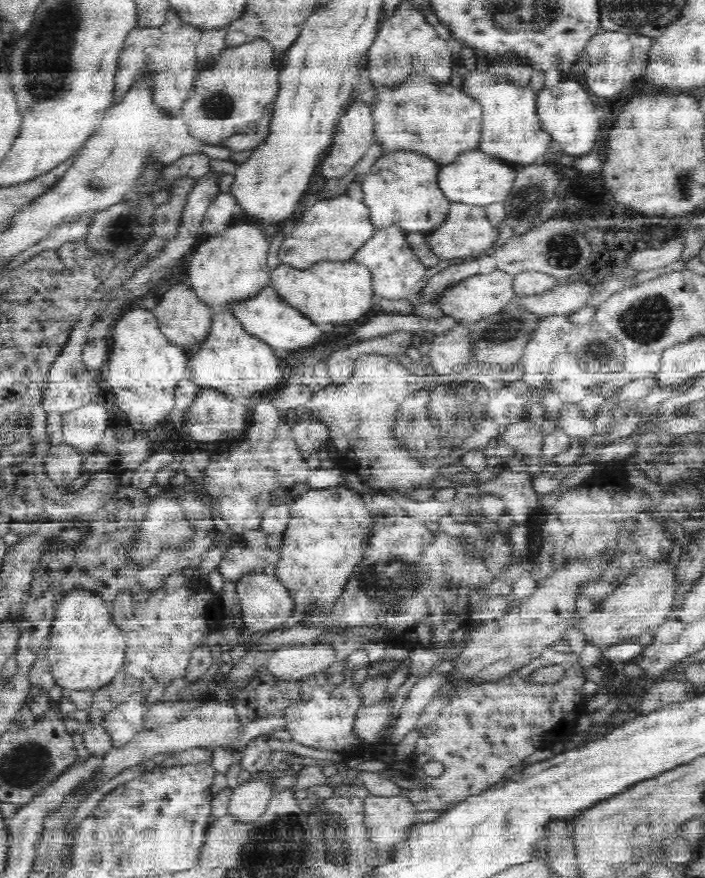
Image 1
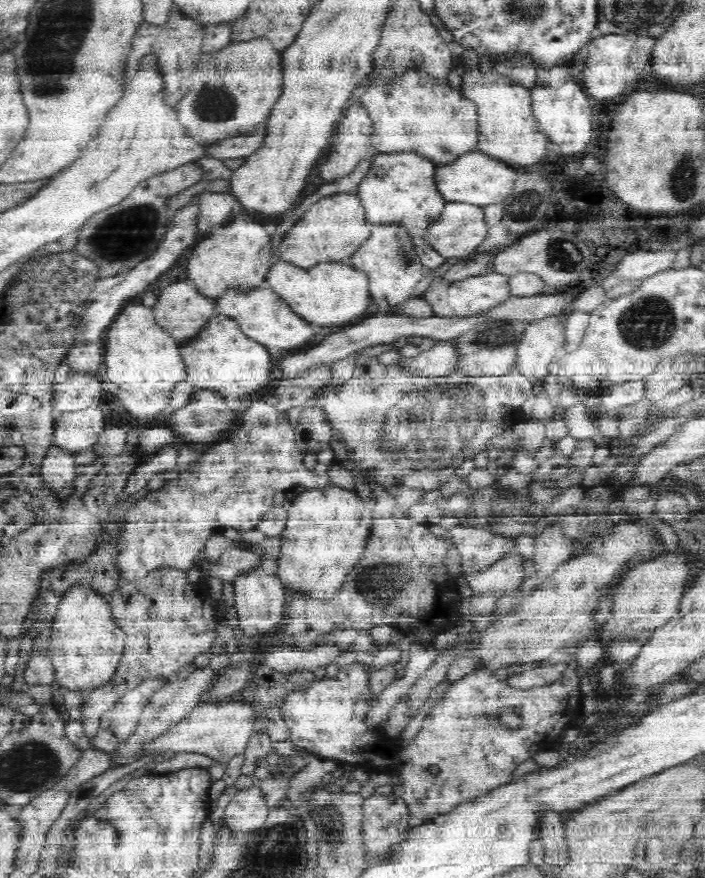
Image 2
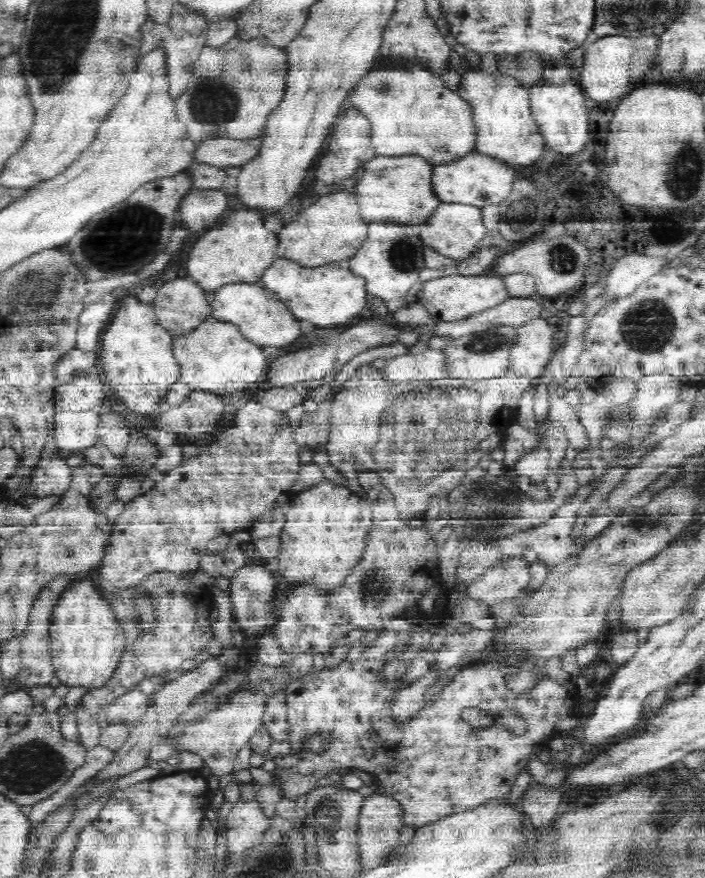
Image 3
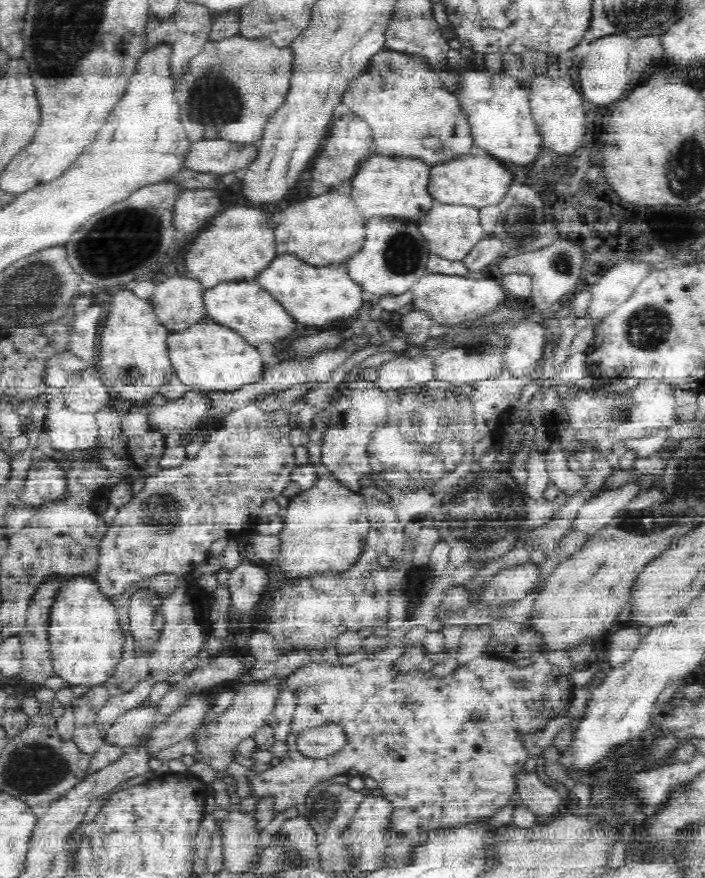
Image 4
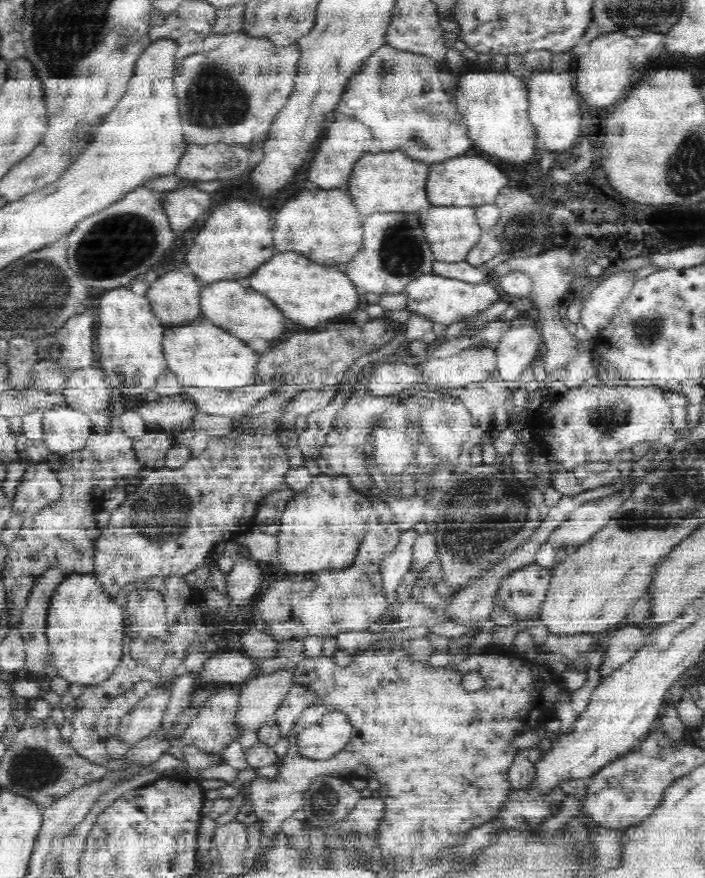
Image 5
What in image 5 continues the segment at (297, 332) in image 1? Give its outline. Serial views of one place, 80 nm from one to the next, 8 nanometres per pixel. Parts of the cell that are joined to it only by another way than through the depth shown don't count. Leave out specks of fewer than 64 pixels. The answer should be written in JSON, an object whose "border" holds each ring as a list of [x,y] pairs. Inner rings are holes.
{"border":[[[248,278],[218,281],[213,285],[204,286],[201,290],[201,309],[202,316],[216,326],[235,334],[244,342],[254,338],[276,340],[286,334],[288,321],[292,321],[286,318],[284,311],[280,310],[267,294],[254,290]]]}

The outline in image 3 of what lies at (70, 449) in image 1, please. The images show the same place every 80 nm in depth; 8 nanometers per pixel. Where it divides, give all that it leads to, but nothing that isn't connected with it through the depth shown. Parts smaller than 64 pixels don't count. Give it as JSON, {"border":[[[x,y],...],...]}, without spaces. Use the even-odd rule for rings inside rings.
{"border":[[[58,450],[52,454],[44,454],[34,469],[34,485],[38,497],[50,494],[63,496],[68,491],[73,480],[74,468],[68,466],[67,460],[58,454]]]}

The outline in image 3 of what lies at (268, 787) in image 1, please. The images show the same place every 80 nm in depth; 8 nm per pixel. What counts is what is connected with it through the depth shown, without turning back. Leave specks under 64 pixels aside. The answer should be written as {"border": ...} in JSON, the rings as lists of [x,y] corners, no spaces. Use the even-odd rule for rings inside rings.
{"border":[[[240,798],[230,808],[224,830],[227,833],[227,848],[233,856],[238,856],[238,852],[248,850],[259,841],[259,836],[268,826],[269,818],[256,799]]]}

